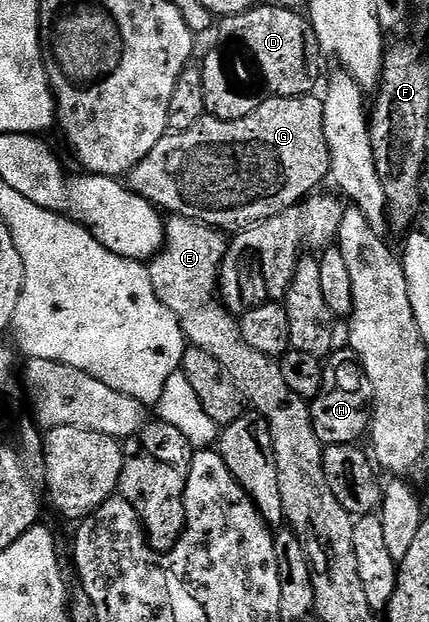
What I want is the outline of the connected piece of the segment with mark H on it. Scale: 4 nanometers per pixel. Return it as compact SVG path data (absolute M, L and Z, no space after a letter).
M348 346L338 347L324 361L323 382L319 386L319 394L309 400L311 426L315 428L315 438L319 438L322 446L326 444L357 444L360 436L369 431L371 419L371 401L373 391L371 382L359 362L353 349Z

